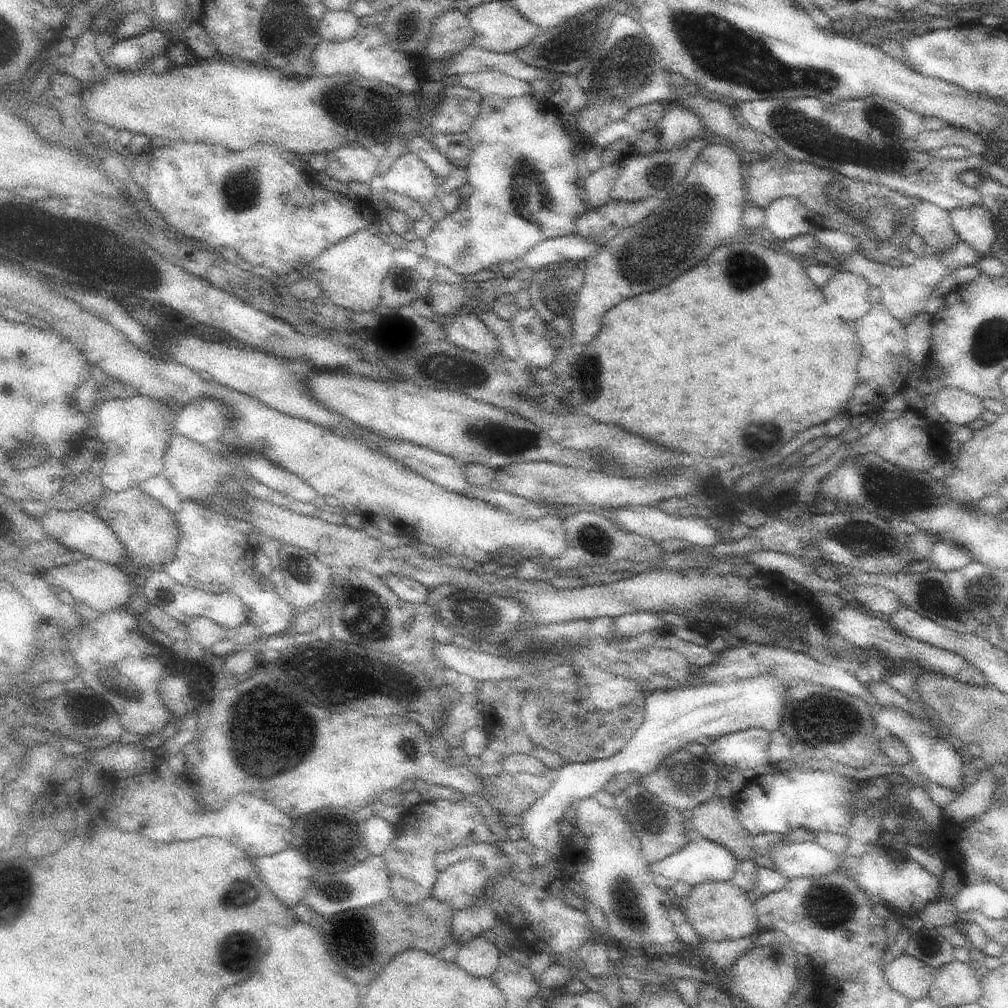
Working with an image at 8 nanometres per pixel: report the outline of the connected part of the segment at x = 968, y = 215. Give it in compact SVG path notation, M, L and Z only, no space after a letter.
M983 202L974 207L954 207L950 216L961 241L970 244L983 258L992 254L997 230L994 217Z

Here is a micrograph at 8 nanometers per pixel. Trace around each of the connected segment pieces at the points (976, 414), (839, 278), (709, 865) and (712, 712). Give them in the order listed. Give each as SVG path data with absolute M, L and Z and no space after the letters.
M942 386L935 394L936 410L948 422L957 425L978 426L982 423L983 415L988 411L983 399L956 387Z
M842 270L836 271L830 284L826 284L824 296L840 318L855 321L871 309L869 290L870 284L862 275Z
M700 836L689 843L680 852L651 866L654 874L660 873L672 882L687 882L692 886L706 881L731 881L738 870L740 861L720 843Z
M777 676L737 677L723 682L714 682L696 687L660 687L647 694L645 719L630 742L620 752L605 759L585 763L576 761L563 766L554 773L550 790L527 810L520 825L525 838L535 848L546 848L552 860L560 860L564 838L560 823L569 814L572 804L586 797L594 797L615 776L631 772L642 781L658 768L658 765L680 749L691 745L708 745L718 737L757 728L769 733L781 726L784 702L789 698L789 684Z

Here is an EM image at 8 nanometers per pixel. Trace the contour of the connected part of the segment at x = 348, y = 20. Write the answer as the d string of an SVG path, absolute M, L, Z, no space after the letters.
M327 10L319 22L317 31L322 40L338 42L351 39L361 25L361 19L354 13Z

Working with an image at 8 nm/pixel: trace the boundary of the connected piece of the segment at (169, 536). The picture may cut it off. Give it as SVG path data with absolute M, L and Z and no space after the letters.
M130 487L123 491L105 490L98 499L95 513L120 539L131 565L160 569L164 563L174 560L181 535L179 522L173 512L139 487Z

